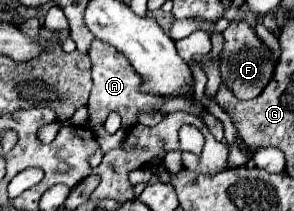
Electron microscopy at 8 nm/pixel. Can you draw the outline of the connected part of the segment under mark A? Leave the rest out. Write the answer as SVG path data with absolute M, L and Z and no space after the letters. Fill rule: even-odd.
M93 39L91 47L89 47L89 57L93 63L93 89L91 89L91 97L87 103L91 127L103 123L107 119L109 111L117 111L123 119L123 129L129 129L129 127L137 125L137 113L155 111L165 101L157 95L141 93L139 91L141 77L135 73L135 69L127 61L127 57L121 51L105 45L101 39Z

